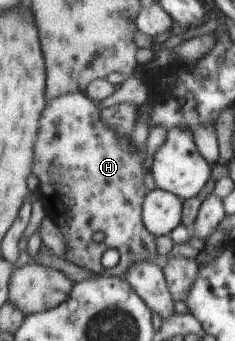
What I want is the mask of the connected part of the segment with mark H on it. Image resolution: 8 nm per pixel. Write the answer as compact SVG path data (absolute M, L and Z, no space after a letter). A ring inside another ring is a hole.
M75 92L64 95L56 100L48 101L44 109L44 119L41 121L39 138L35 144L35 166L33 173L39 179L39 187L54 205L52 213L56 213L54 221L62 229L67 247L66 259L72 264L85 268L98 276L112 276L125 278L132 265L144 260L156 260L160 255L160 239L148 232L143 223L143 199L147 198L148 183L148 155L145 151L136 152L131 143L131 137L120 136L114 128L108 128L103 123L102 111L98 103L91 99L86 92ZM102 231L104 239L100 243L94 241L94 233ZM108 249L115 249L121 255L116 267L106 269L102 265L102 255Z

